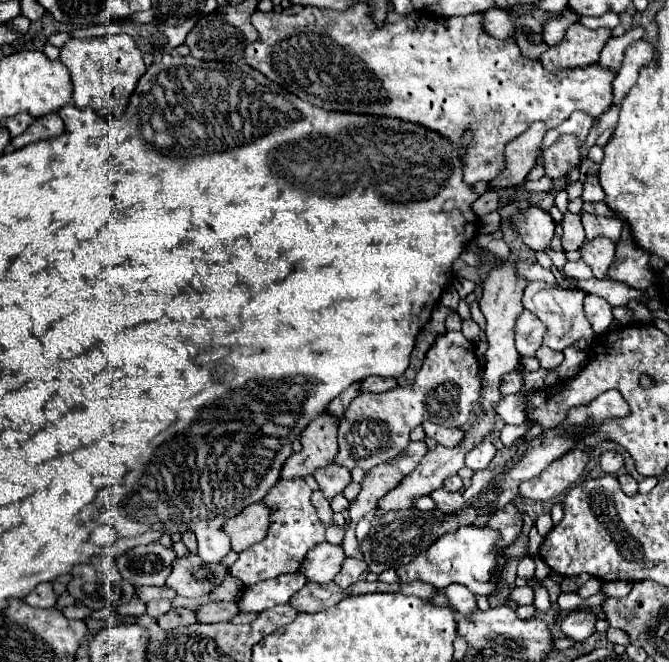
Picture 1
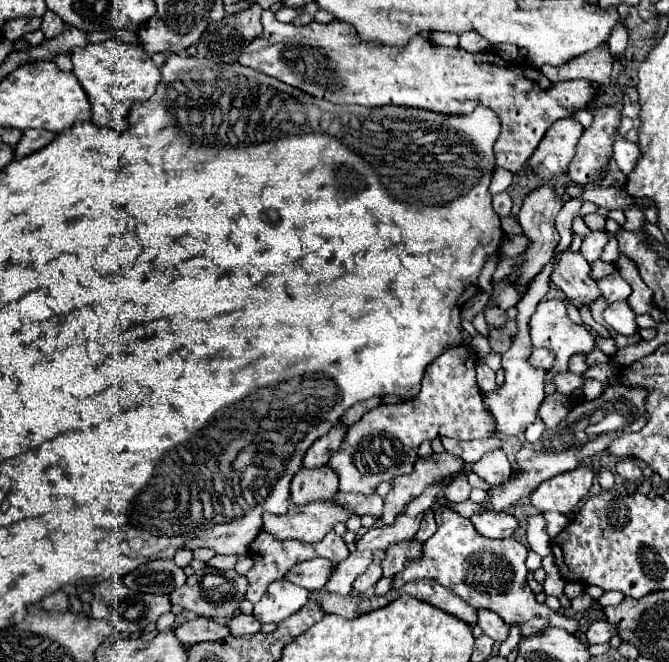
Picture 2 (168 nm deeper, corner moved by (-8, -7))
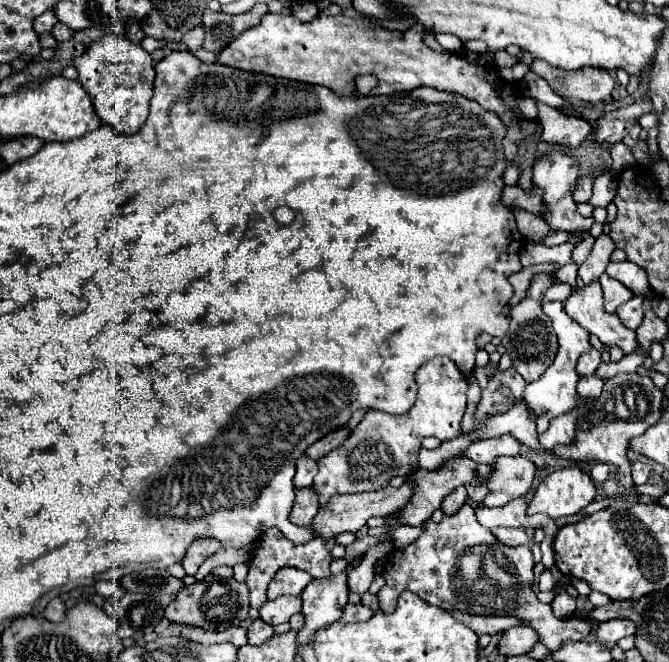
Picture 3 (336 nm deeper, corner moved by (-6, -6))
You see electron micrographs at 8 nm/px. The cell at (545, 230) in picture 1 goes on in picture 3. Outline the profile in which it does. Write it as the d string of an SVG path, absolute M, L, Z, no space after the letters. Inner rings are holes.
M598 282L572 292L570 298L564 302L566 312L590 334L594 334L604 346L618 346L624 354L632 354L638 344L634 330L622 326L616 314L606 314L602 304L604 300Z

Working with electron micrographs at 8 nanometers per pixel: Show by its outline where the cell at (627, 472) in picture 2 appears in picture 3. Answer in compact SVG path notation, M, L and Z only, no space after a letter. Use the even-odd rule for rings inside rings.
M634 462L632 464L632 478L634 478L634 484L646 484L648 476L650 476L650 464L646 462Z

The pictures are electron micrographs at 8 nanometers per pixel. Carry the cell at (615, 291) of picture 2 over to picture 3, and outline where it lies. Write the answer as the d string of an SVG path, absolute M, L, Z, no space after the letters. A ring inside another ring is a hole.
M602 274L598 282L600 282L602 292L604 292L604 310L608 314L614 314L620 304L628 302L634 296L630 290L626 290L626 286L622 286L622 282L610 278L608 274Z

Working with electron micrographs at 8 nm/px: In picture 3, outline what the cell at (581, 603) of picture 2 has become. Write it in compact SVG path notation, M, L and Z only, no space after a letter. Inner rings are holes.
M570 581L563 584L562 591L556 596L556 600L552 602L552 610L554 610L556 618L570 618L576 612L576 600L572 596L568 596L568 592L564 589L564 585L568 586L569 584Z

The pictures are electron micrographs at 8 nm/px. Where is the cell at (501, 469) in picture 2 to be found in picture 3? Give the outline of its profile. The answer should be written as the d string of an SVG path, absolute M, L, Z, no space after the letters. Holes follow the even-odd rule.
M500 456L494 464L494 472L492 472L490 482L488 482L490 494L484 498L484 506L504 506L514 498L524 496L532 488L534 474L536 474L536 466L528 458L524 458L524 456Z

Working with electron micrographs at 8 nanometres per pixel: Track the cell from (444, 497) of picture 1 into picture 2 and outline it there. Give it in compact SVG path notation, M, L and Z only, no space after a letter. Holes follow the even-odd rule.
M480 511L470 515L476 531L488 539L504 539L512 537L514 529L518 527L518 521L512 513L494 513L494 511Z

